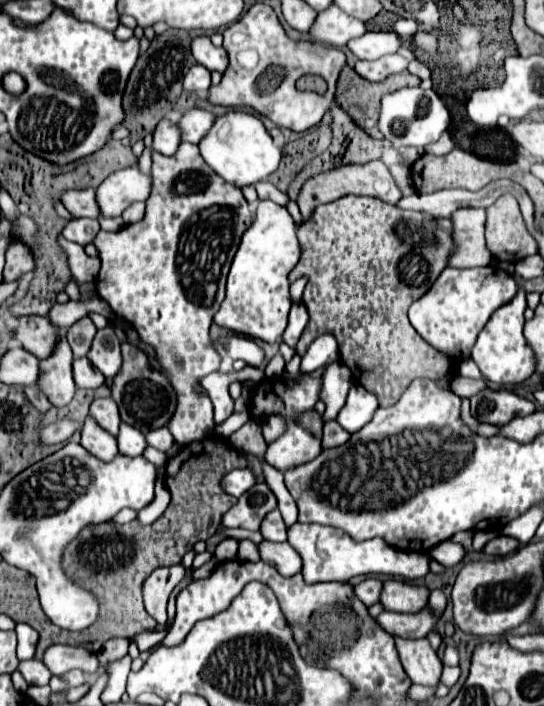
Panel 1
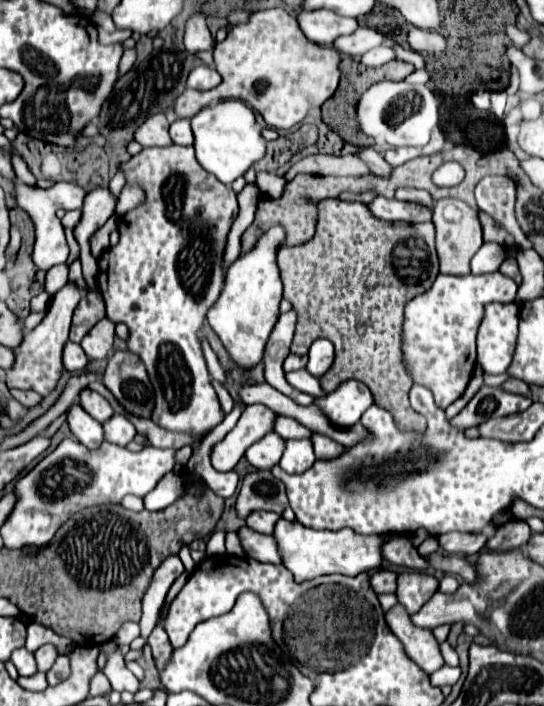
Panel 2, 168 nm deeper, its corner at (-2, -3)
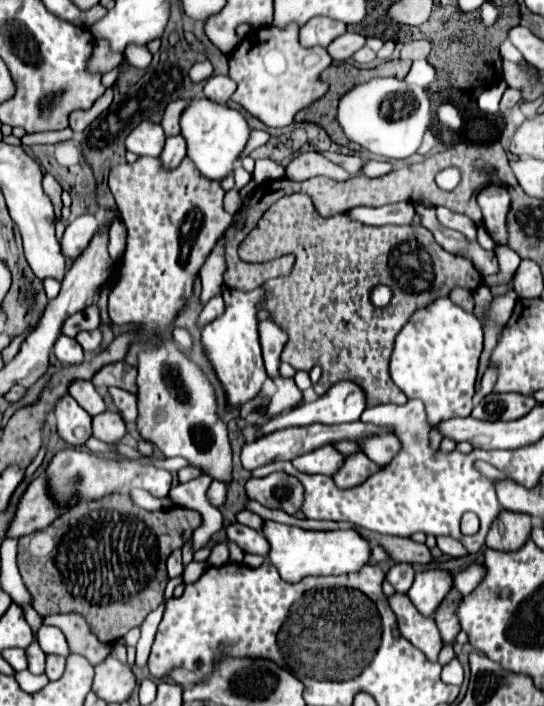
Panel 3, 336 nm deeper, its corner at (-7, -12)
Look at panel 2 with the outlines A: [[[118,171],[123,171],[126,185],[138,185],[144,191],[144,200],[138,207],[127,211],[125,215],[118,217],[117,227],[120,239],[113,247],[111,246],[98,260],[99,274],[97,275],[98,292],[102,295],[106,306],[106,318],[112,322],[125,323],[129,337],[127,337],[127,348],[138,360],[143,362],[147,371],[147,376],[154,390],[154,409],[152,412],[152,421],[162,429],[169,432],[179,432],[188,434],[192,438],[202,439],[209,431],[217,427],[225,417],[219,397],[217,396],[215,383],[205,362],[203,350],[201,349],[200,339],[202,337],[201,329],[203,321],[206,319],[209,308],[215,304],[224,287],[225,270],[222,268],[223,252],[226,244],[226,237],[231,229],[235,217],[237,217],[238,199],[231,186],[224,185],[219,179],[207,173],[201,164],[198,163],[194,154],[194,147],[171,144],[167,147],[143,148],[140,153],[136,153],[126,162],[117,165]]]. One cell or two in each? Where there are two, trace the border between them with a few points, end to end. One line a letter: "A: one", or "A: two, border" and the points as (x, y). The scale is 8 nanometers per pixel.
A: one

